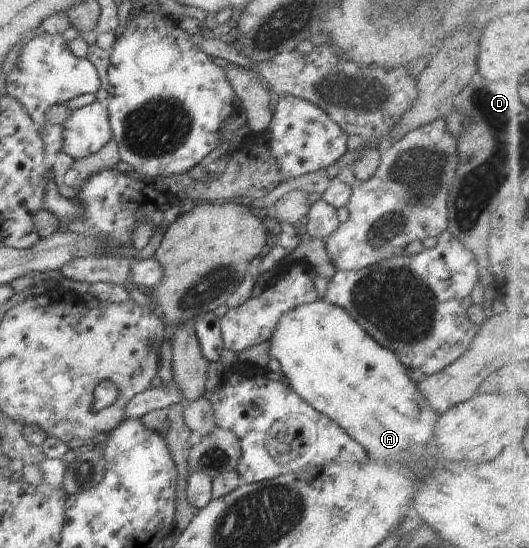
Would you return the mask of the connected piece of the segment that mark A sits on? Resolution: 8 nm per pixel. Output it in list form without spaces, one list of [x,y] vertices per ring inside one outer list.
[[[325,299],[299,305],[284,313],[269,341],[270,356],[280,362],[289,386],[317,412],[334,420],[361,444],[369,458],[373,461],[405,460],[407,464],[419,462],[417,452],[431,440],[441,415],[427,404],[417,382],[409,376],[399,359],[387,348],[381,348],[346,310]]]

